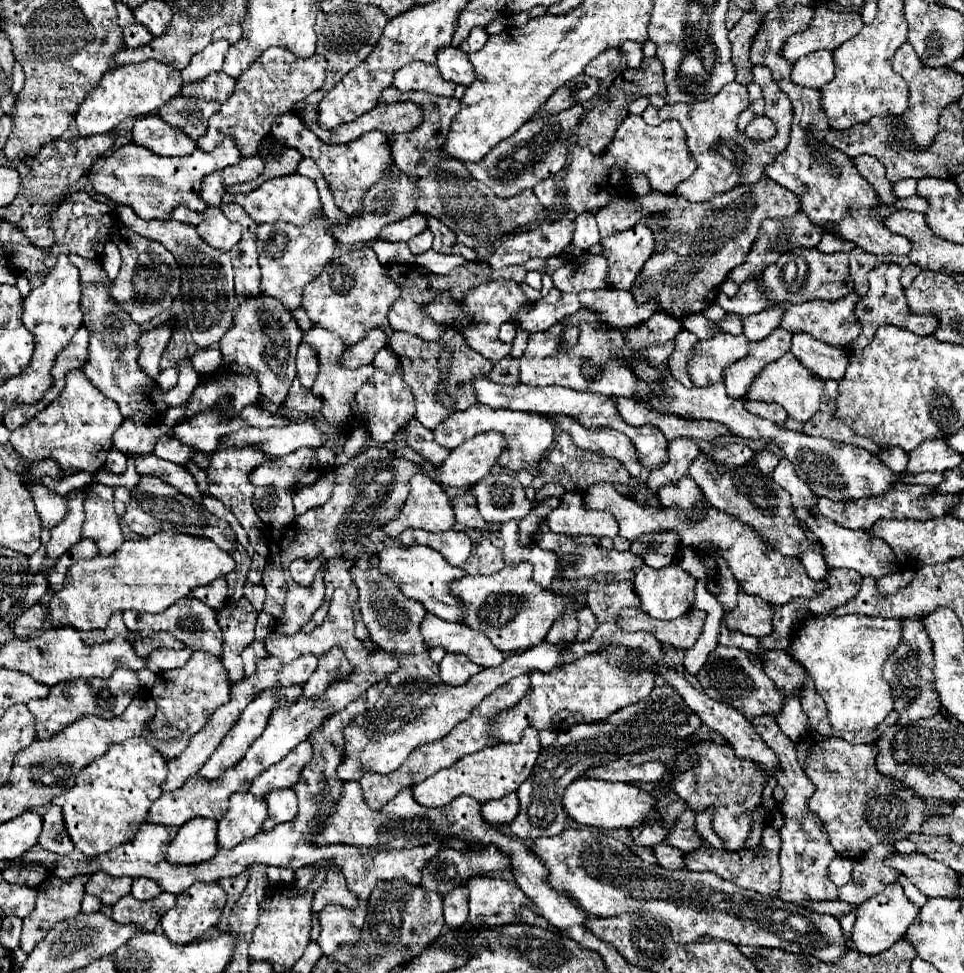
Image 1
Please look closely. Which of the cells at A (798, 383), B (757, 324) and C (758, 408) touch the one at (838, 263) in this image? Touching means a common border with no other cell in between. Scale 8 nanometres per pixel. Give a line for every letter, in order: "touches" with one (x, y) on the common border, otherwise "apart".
A: apart
B: touches (762, 310)
C: apart

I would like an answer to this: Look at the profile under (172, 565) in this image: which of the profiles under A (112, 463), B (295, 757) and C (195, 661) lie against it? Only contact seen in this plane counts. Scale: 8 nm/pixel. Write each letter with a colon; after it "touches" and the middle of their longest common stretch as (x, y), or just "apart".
A: apart
B: apart
C: apart

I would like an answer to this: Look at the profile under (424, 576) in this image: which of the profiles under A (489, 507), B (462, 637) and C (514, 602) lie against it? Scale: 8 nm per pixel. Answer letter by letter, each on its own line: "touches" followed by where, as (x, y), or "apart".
A: apart
B: touches (442, 618)
C: touches (456, 598)

